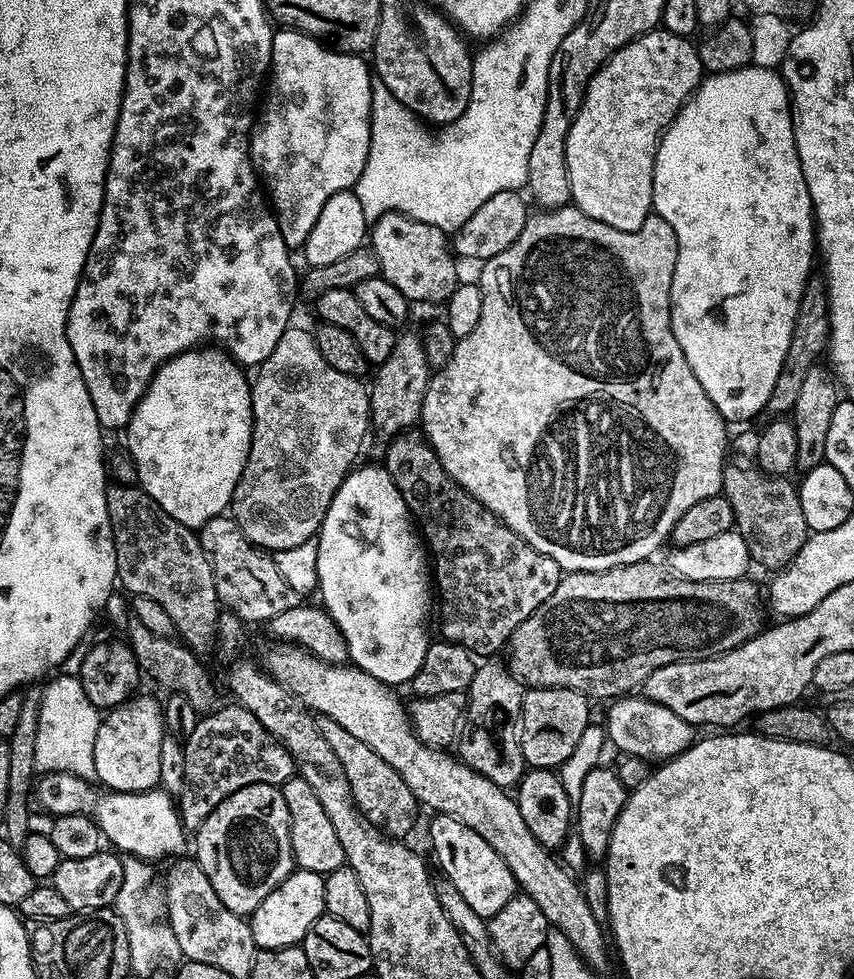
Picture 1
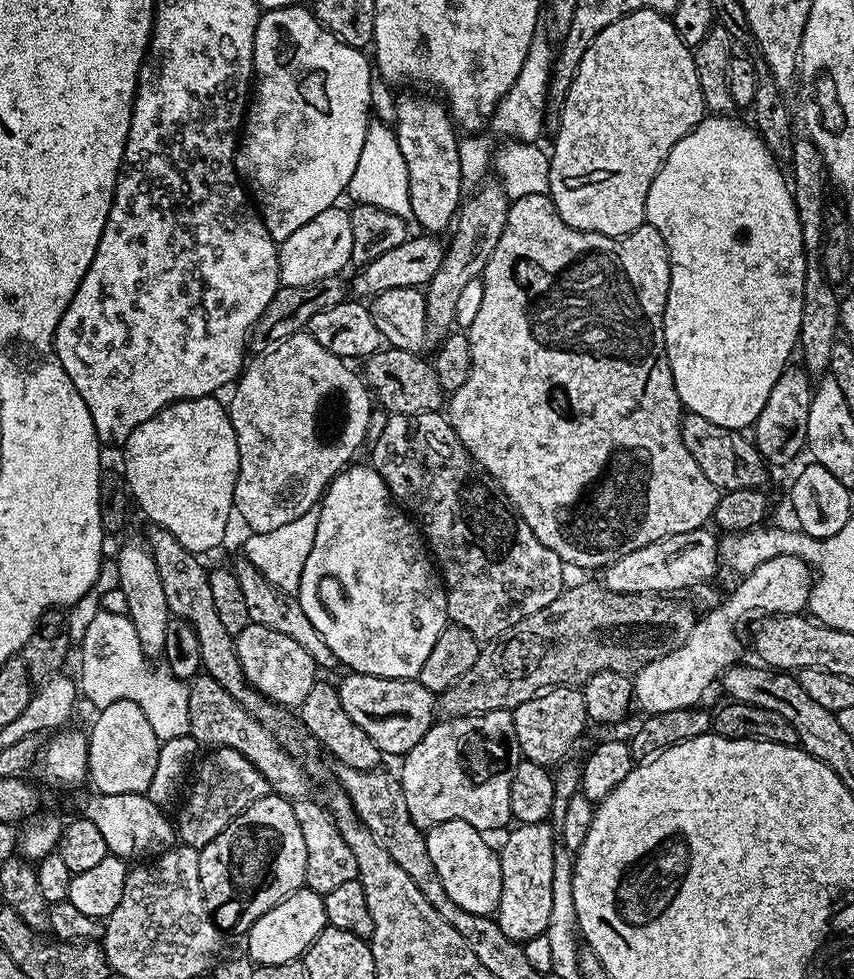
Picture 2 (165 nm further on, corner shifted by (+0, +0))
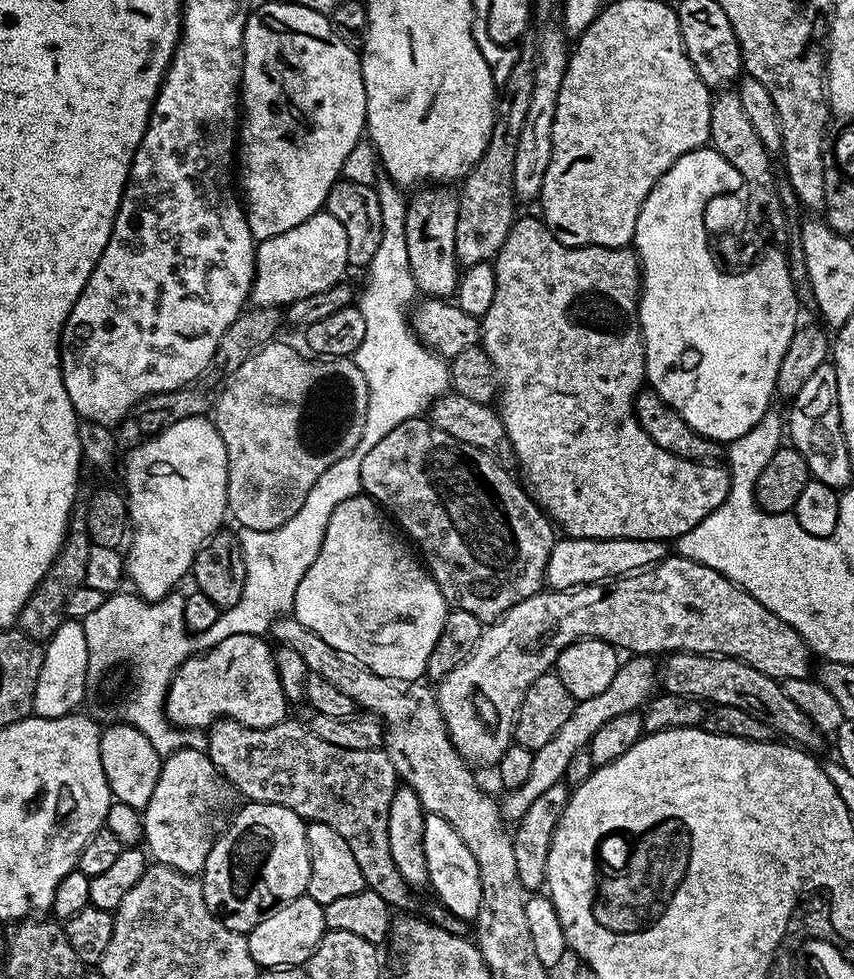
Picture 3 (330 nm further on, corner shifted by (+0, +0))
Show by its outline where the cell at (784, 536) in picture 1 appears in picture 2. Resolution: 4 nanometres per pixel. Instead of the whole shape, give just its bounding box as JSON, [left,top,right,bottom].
[680,411,769,492]

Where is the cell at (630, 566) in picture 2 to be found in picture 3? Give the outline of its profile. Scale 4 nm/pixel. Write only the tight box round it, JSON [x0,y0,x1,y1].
[544,536,670,592]

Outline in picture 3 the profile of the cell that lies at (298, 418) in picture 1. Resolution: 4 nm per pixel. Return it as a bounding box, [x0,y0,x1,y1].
[214,344,368,532]

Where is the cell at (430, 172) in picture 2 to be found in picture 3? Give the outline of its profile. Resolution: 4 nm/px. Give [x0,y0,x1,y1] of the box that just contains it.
[406,186,461,298]

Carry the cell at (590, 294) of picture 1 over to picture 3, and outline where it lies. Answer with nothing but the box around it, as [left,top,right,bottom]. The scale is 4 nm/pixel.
[480,216,732,542]

